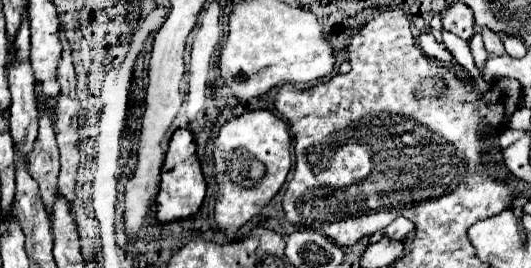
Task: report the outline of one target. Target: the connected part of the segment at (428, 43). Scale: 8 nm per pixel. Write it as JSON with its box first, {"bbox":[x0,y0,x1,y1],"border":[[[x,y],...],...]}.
{"bbox":[417,32,453,62],"border":[[[421,32],[421,34],[417,36],[417,42],[419,42],[421,50],[423,50],[427,56],[431,56],[431,58],[437,58],[437,60],[443,60],[443,62],[451,62],[451,60],[453,60],[451,52],[449,52],[443,44],[437,44],[437,40],[433,38],[433,34]]]}

